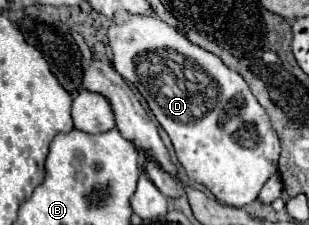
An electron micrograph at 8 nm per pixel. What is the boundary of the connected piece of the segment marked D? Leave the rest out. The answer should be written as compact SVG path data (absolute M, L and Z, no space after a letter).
M131 16L123 24L111 24L107 36L113 50L113 68L127 82L135 84L135 88L147 100L157 122L169 134L175 156L185 168L189 180L203 184L221 204L227 206L243 208L257 200L267 178L277 172L279 138L269 124L265 110L251 94L249 84L235 70L227 68L219 56L193 44L181 32L177 32L177 28L169 26L157 16Z

